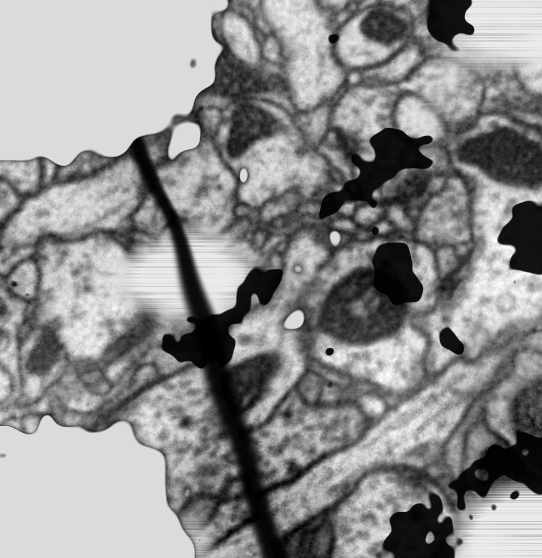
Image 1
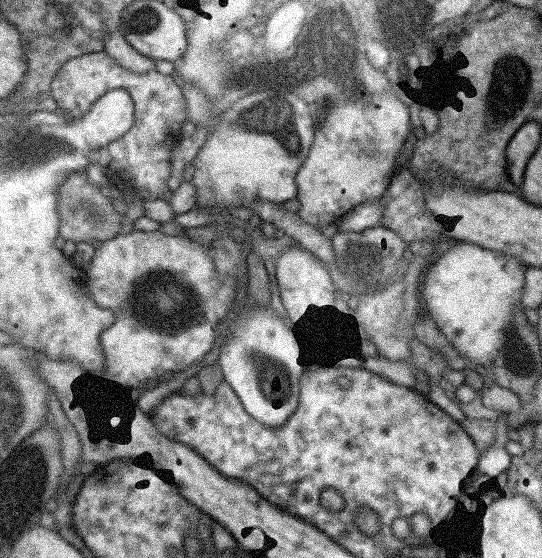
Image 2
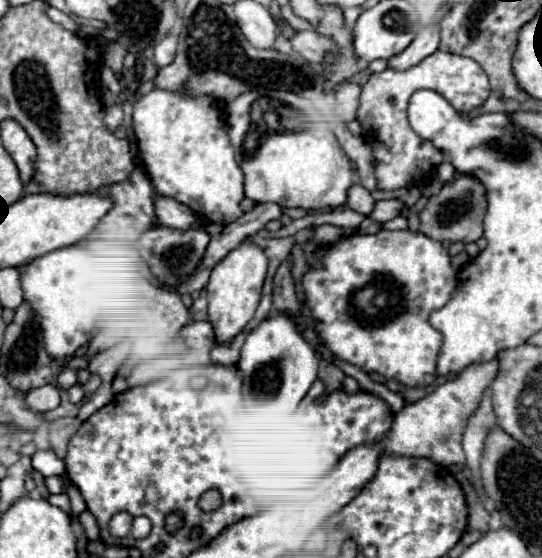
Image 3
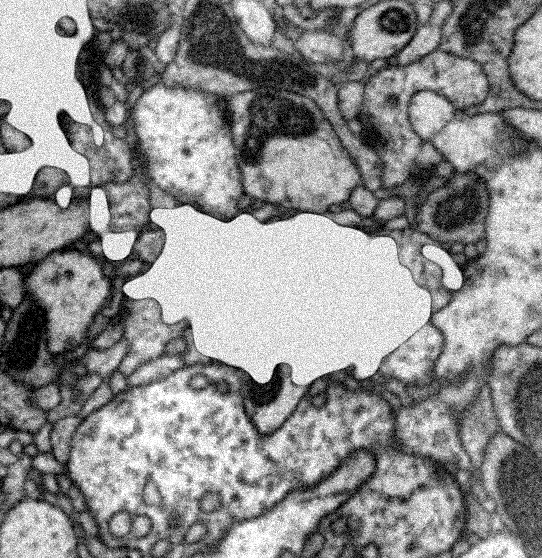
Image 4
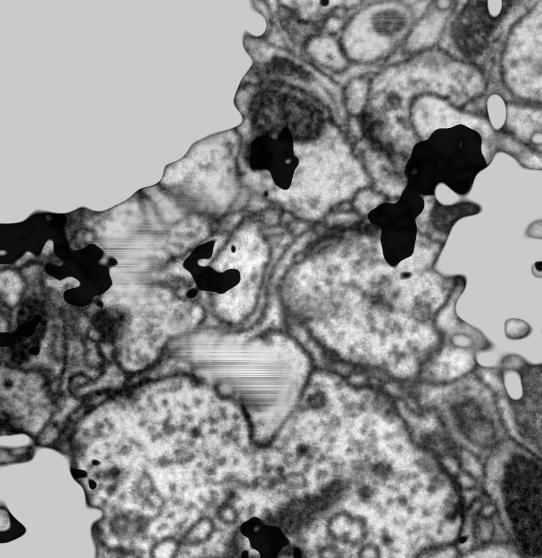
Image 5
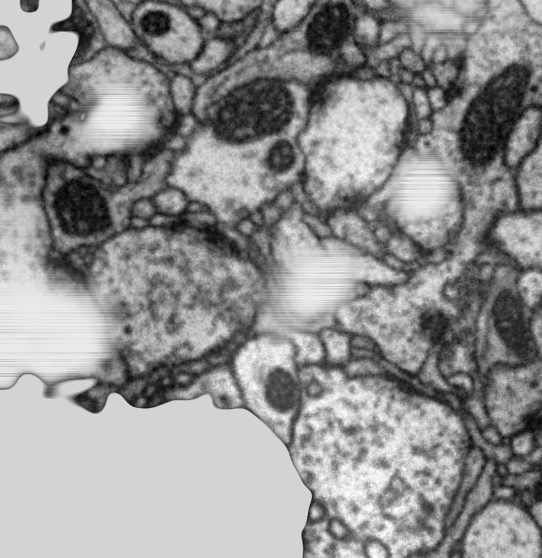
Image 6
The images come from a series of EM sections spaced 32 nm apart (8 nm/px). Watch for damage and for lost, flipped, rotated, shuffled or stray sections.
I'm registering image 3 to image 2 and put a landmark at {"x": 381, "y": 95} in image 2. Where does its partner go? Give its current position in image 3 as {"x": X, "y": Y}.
{"x": 160, "y": 95}

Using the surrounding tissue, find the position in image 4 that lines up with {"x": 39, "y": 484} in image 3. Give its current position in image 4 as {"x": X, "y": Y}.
{"x": 39, "y": 484}

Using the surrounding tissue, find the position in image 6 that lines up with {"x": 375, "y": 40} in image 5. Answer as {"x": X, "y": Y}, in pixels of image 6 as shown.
{"x": 166, "y": 40}

